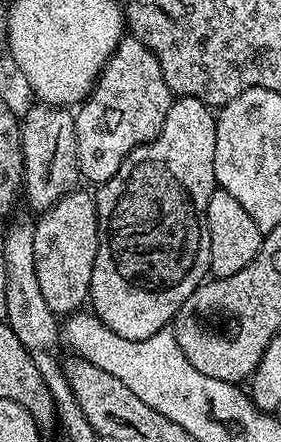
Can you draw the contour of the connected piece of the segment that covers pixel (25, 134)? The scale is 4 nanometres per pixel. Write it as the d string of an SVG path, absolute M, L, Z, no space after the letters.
M40 102L34 103L34 108L30 110L26 116L21 120L21 145L23 146L23 170L25 171L25 178L23 181L23 200L24 203L29 203L30 209L44 210L55 206L55 202L59 202L67 193L74 191L78 187L79 173L77 171L77 143L75 142L75 116L68 107L54 106L52 104L43 104Z

